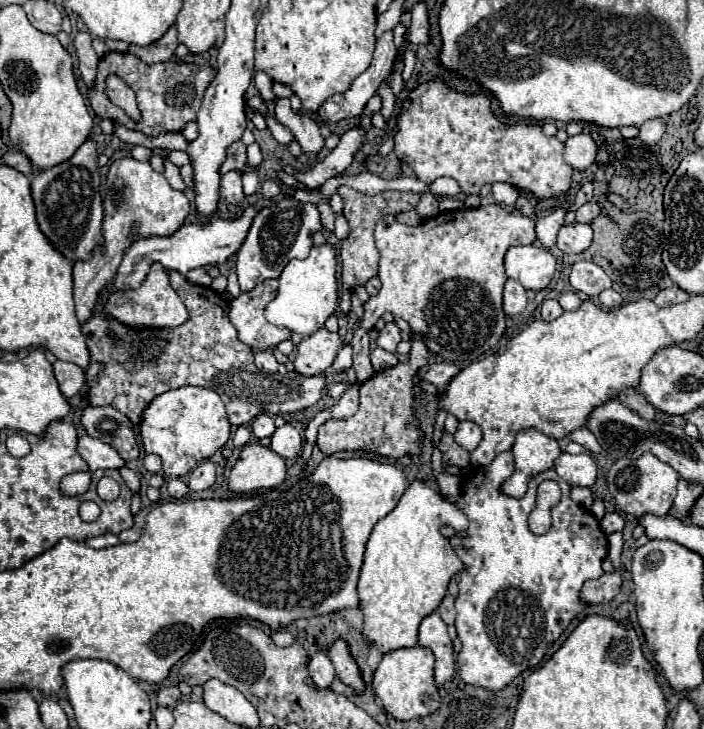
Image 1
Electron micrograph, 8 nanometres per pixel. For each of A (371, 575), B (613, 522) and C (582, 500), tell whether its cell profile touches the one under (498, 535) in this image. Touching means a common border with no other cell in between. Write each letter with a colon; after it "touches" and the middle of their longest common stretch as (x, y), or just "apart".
A: touches (458, 533)
B: touches (602, 528)
C: touches (576, 503)

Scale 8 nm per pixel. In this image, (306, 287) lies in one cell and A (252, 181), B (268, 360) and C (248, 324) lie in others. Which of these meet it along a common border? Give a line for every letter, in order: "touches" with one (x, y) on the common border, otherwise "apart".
A: apart
B: apart
C: touches (268, 304)

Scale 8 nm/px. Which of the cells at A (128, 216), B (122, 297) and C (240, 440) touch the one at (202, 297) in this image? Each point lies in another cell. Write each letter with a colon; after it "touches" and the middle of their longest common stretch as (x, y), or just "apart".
A: touches (88, 318)
B: touches (152, 326)
C: touches (241, 425)

